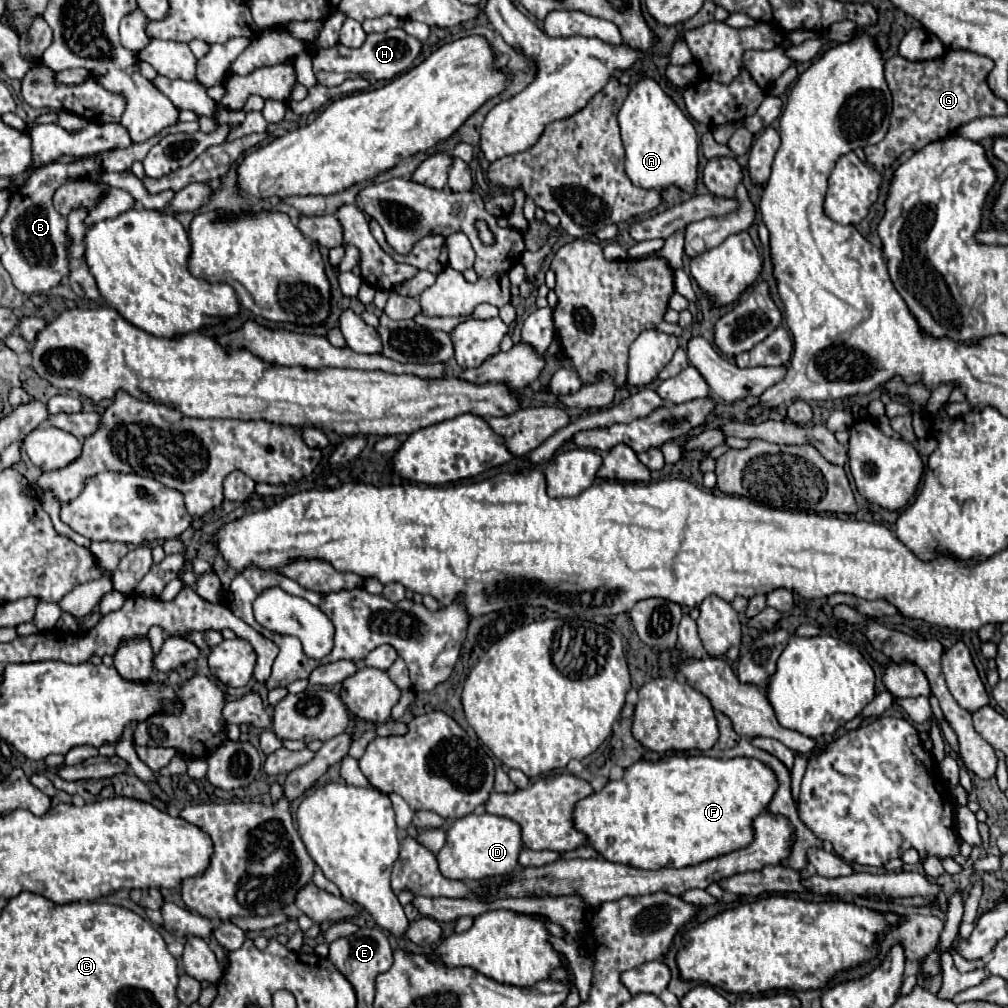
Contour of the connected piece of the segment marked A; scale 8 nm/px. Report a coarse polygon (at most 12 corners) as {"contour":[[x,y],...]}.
{"contour":[[644,77],[618,113],[626,175],[696,189],[698,135]]}

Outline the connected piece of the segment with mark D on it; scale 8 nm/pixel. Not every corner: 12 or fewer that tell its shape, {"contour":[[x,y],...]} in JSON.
{"contour":[[470,813],[436,857],[446,879],[512,873],[522,849],[512,819]]}

